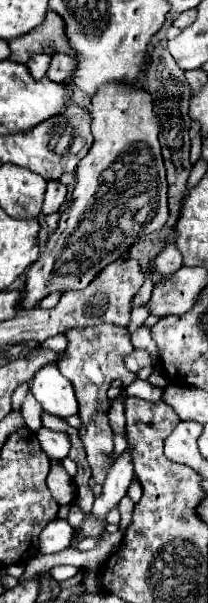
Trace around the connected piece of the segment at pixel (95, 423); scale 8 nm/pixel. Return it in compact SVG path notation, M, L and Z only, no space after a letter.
M116 325L70 329L64 335L68 339L68 347L64 355L58 359L58 369L74 385L76 399L78 399L78 415L82 417L80 439L86 449L88 465L92 469L92 479L100 479L98 483L102 485L106 481L106 471L114 463L112 461L114 443L112 443L112 431L107 418L111 405L109 398L106 397L106 391L115 379L120 379L124 388L136 380L136 374L124 367L124 359L132 351L130 335L126 327L116 327Z

